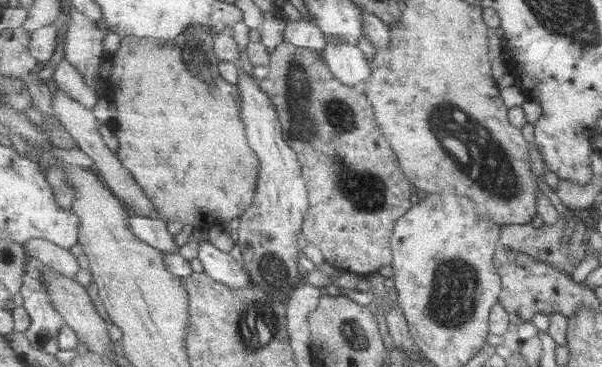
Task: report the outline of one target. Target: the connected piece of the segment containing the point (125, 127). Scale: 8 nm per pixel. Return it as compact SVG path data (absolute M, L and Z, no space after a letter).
M191 24L181 36L167 41L125 36L115 53L113 76L108 82L113 85L119 112L112 122L121 139L118 156L167 223L181 221L203 228L215 217L215 224L227 225L237 217L241 219L254 205L261 159L247 138L241 91L221 77L221 62L216 53L216 36L211 26L203 24Z

